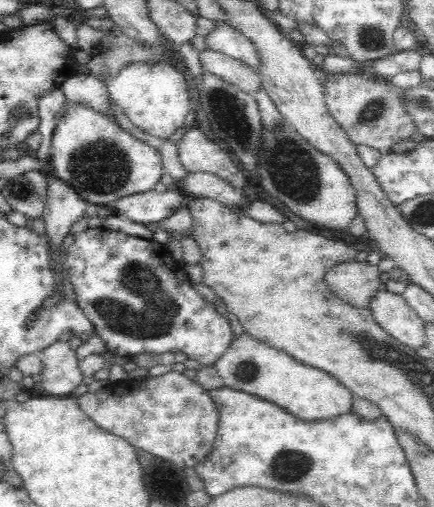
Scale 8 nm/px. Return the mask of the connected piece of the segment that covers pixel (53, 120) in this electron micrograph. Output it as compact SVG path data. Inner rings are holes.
M60 89L51 90L38 101L40 124L37 128L37 134L40 136L40 146L36 150L36 157L42 162L49 160L51 156L54 129L66 101L67 98Z

